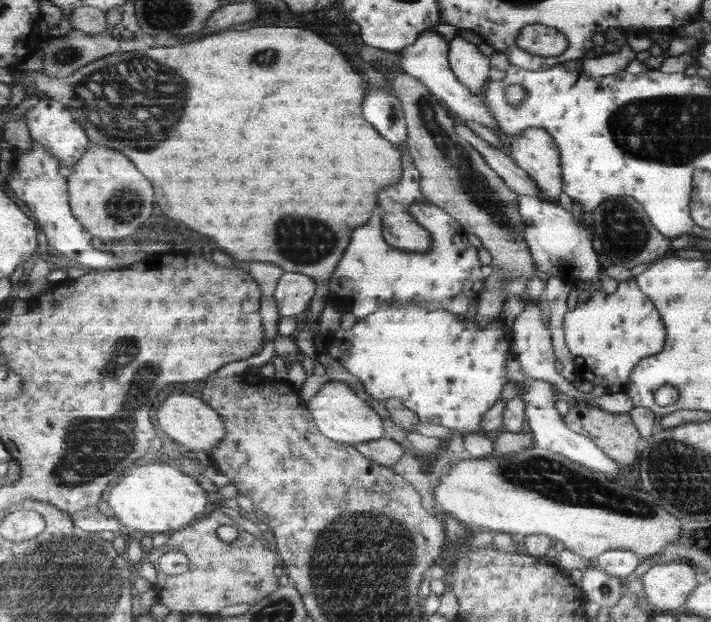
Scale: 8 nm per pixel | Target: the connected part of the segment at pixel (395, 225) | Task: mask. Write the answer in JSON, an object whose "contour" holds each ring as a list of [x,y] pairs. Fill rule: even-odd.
{"contour":[[[401,146],[404,154],[404,177],[398,181],[398,184],[388,186],[380,192],[380,206],[384,208],[385,237],[388,242],[396,248],[404,248],[406,251],[416,252],[419,254],[429,254],[434,248],[434,237],[432,231],[426,229],[416,215],[412,213],[414,204],[428,203],[429,200],[422,191],[422,174],[421,170],[416,167],[414,157],[410,153],[410,149]]]}

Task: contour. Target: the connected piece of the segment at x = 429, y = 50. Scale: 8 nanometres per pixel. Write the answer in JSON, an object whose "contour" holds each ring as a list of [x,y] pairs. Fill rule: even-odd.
{"contour":[[[428,29],[423,33],[416,45],[410,46],[400,54],[400,65],[404,72],[424,81],[428,88],[442,100],[451,113],[463,121],[476,121],[489,128],[498,137],[507,138],[502,130],[498,118],[494,116],[493,109],[485,102],[485,97],[478,95],[462,83],[454,72],[450,62],[451,47],[435,29]]]}

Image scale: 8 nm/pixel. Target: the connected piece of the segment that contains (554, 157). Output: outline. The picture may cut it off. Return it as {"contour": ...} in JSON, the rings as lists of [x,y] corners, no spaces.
{"contour":[[[530,128],[520,138],[510,138],[511,156],[540,186],[542,199],[559,203],[564,192],[564,170],[558,142],[548,130]]]}

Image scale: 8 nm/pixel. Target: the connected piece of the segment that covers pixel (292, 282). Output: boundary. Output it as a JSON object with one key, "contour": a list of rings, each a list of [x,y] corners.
{"contour":[[[284,273],[275,297],[283,316],[302,317],[316,296],[318,282],[302,273]]]}

